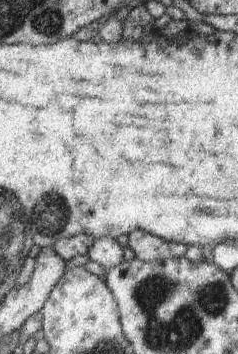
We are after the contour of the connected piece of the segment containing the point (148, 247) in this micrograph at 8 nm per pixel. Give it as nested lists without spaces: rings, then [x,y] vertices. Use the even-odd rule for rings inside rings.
[[[133,231],[128,233],[127,237],[128,248],[144,262],[183,258],[183,254],[188,249],[185,245],[179,245],[177,242],[167,241],[143,231]]]

